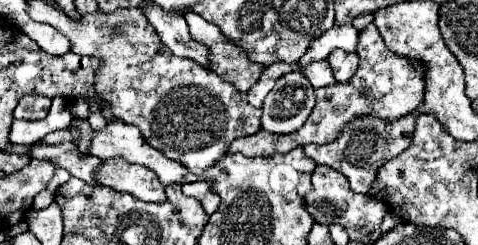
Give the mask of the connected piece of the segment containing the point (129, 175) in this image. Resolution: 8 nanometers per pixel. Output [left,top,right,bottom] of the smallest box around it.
[96,160,166,202]

